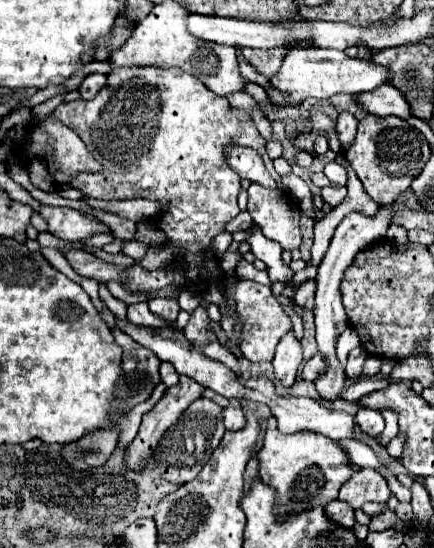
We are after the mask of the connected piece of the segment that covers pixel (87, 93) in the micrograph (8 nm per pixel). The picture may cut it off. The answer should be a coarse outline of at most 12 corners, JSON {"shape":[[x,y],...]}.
{"shape":[[105,74],[87,76],[79,94],[81,100],[91,100],[105,86]]}

